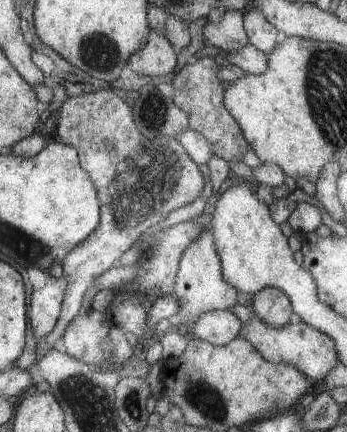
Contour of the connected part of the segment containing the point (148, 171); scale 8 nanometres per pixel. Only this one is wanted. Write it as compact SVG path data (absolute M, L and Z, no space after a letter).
M107 89L94 93L69 97L62 106L58 115L56 133L58 140L63 144L75 147L80 154L80 161L89 171L91 178L98 187L98 194L102 202L102 221L98 229L66 258L63 264L65 274L70 276L66 286L66 297L62 304L62 313L55 330L48 334L44 340L47 345L63 338L69 323L79 314L83 296L94 284L94 280L109 268L117 265L117 259L125 250L130 248L139 234L150 226L158 224L176 208L191 204L201 189L205 186L205 177L199 172L197 164L172 137L144 137L137 129L132 112L125 100L117 97L116 91Z

